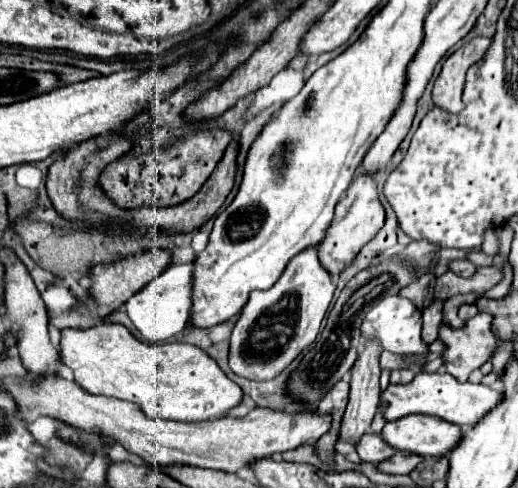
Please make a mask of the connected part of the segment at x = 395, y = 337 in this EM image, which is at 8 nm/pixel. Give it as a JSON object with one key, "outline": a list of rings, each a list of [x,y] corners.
{"outline":[[[388,296],[380,300],[380,304],[376,304],[360,324],[360,332],[364,334],[366,340],[376,340],[382,344],[384,350],[400,354],[400,356],[402,354],[422,354],[428,350],[428,346],[420,338],[420,330],[422,330],[422,312],[414,308],[410,300],[398,298],[398,296]]]}

